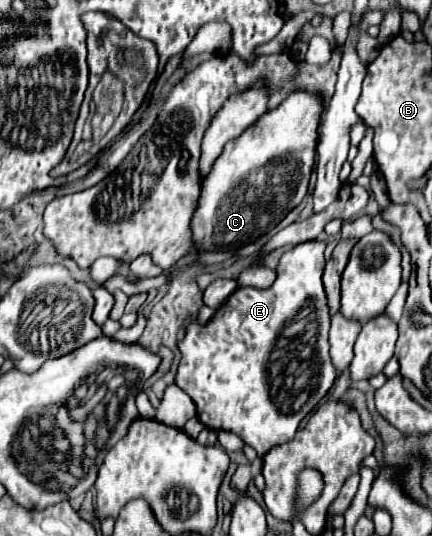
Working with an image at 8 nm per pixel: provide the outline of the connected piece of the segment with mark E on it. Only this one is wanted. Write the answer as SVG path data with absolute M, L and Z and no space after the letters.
M322 241L292 247L280 257L278 277L272 287L236 289L204 327L198 327L196 321L188 323L186 335L178 345L182 359L176 371L176 385L196 403L198 419L208 429L236 433L246 445L256 449L258 457L270 451L272 445L290 441L300 421L326 397L336 379L336 369L328 353L330 309L326 309L322 285L324 249L326 245Z

